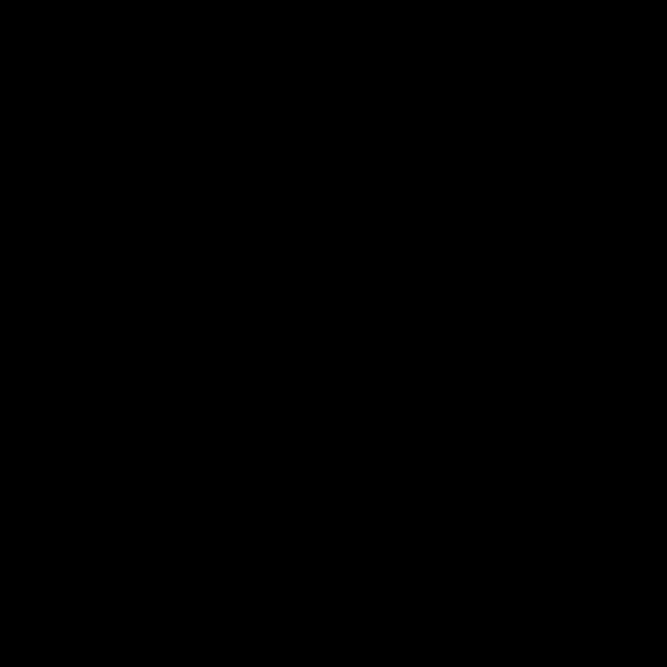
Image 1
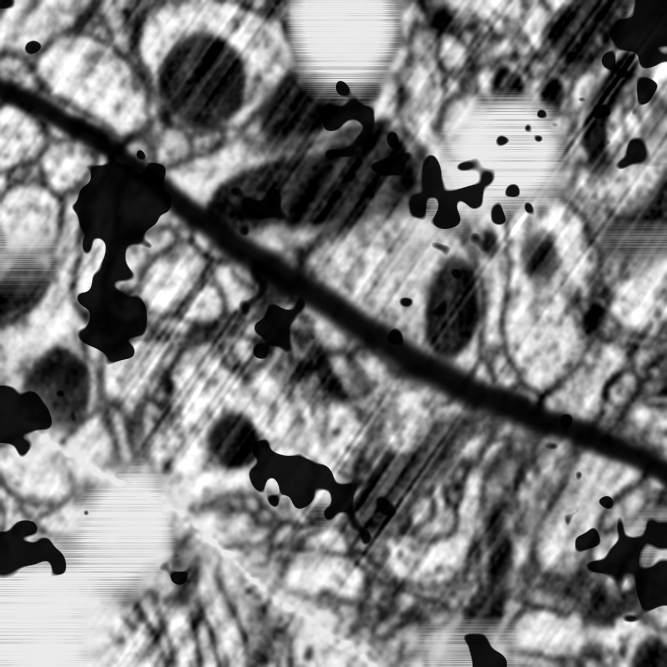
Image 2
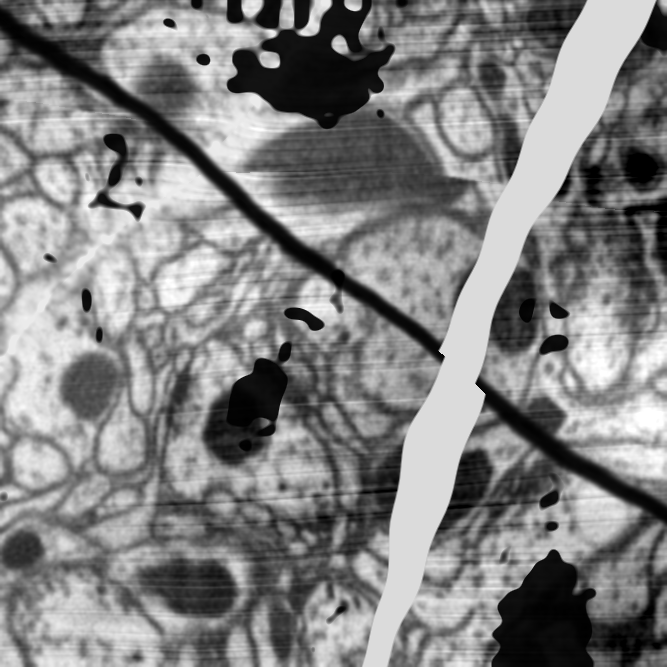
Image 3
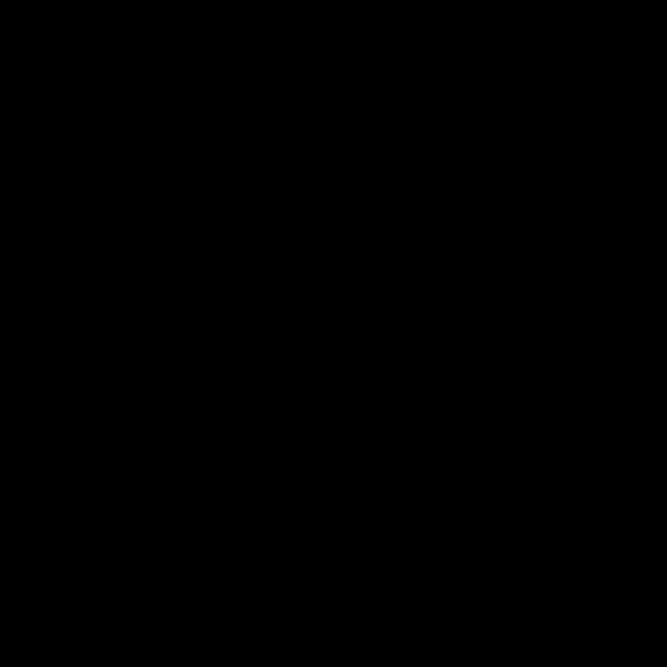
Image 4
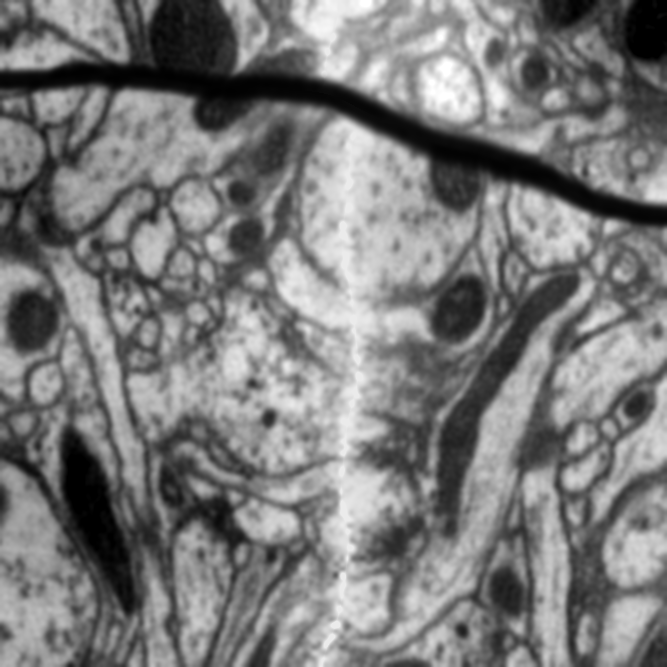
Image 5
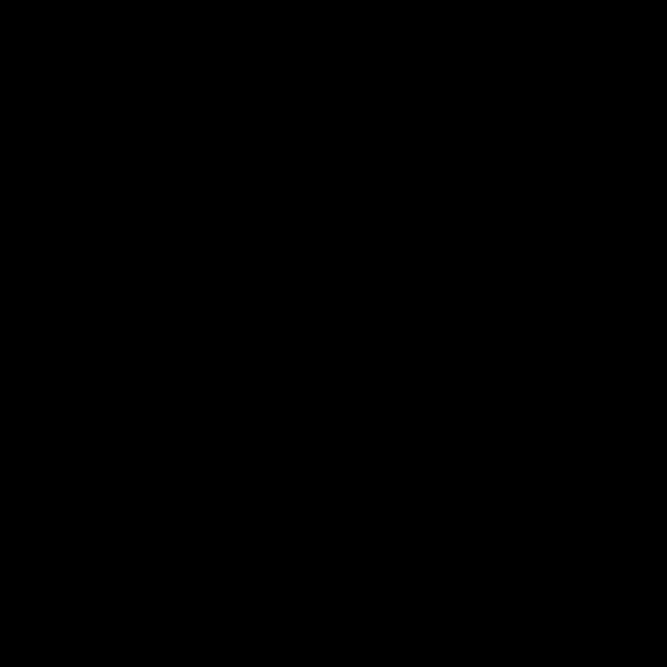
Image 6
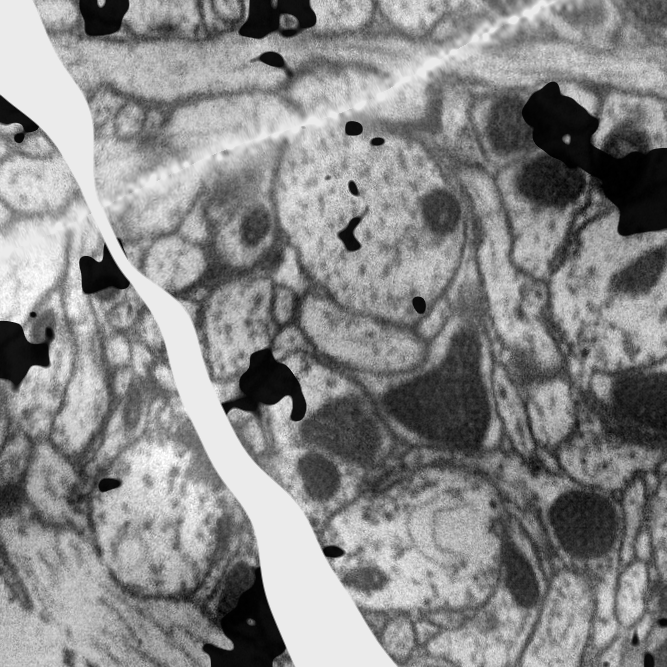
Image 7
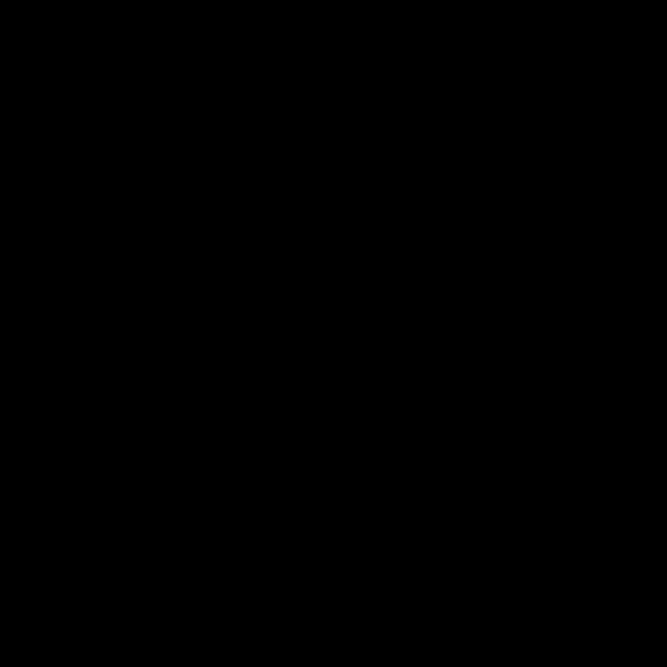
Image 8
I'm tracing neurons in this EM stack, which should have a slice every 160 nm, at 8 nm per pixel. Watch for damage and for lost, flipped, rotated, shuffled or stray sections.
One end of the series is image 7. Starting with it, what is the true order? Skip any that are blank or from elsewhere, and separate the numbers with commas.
7, 5, 2, 3

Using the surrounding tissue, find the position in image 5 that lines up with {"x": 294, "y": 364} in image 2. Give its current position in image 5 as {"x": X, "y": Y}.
{"x": 259, "y": 331}

